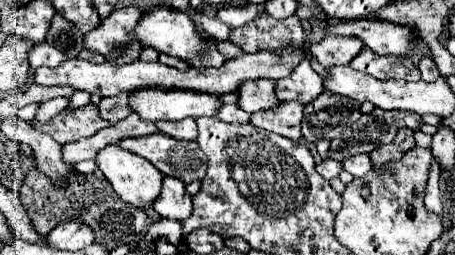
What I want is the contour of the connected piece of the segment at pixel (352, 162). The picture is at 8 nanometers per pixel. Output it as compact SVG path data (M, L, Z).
M355 154L347 160L343 160L343 170L353 174L353 176L361 176L363 172L369 172L371 170L371 162L369 162L369 156L367 154Z

